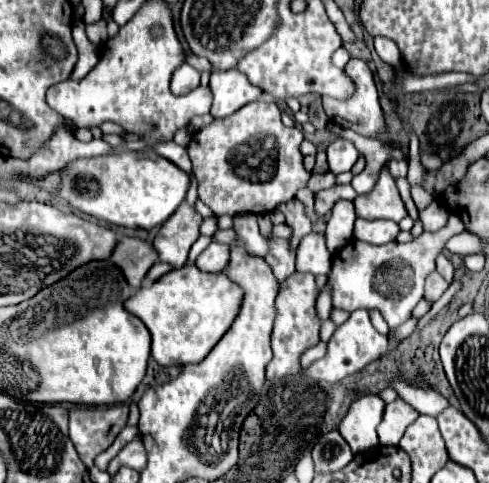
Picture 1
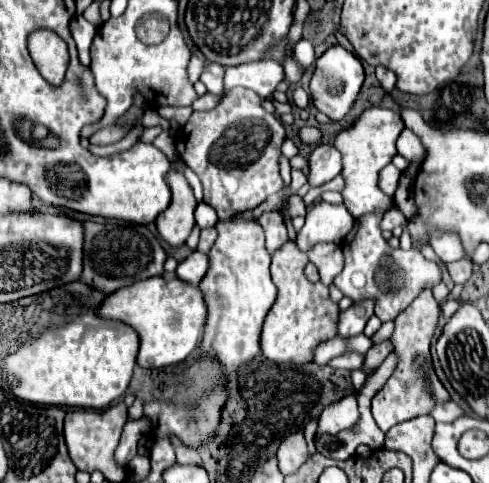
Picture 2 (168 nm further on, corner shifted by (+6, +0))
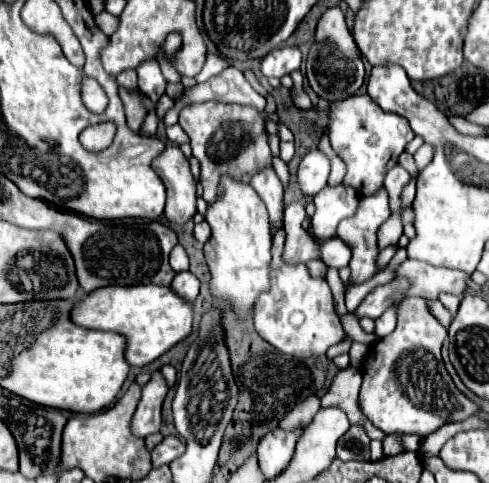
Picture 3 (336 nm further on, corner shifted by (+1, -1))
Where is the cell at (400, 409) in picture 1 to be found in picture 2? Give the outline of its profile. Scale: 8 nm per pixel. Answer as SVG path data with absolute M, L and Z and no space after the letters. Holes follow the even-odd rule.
M430 289L420 291L420 295L412 301L412 305L396 317L396 329L392 335L394 351L400 355L398 367L394 375L386 381L386 385L372 397L372 415L376 425L386 433L390 427L414 419L418 415L426 415L438 401L448 401L450 395L438 381L432 359L430 359L430 339L434 335L434 327L438 323L438 303Z

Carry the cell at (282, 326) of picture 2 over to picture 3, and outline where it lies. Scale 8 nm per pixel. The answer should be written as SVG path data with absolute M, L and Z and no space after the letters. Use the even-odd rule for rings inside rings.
M277 232L273 236L273 252L271 252L271 286L269 292L263 292L255 304L255 330L261 338L265 338L279 352L309 358L323 356L331 346L343 342L347 338L341 328L339 316L335 314L333 294L325 278L315 278L309 274L305 264L285 264L281 260L285 244L285 234Z

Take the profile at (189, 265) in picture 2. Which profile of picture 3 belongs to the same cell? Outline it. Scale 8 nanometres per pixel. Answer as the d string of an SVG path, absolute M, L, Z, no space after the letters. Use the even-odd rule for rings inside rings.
M179 272L175 278L173 278L173 284L171 284L173 290L179 292L179 296L187 302L193 302L199 294L199 280L191 274L191 272Z

